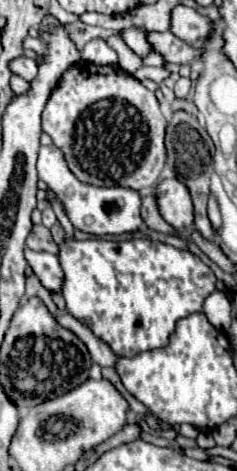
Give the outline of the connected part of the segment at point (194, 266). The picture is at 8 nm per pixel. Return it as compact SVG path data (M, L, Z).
M103 238L71 240L59 246L57 258L63 270L61 296L65 298L67 312L83 322L117 356L133 356L145 350L165 346L177 318L185 318L185 314L203 310L203 300L215 290L217 284L211 268L203 264L193 252L143 238L131 238L121 242Z

